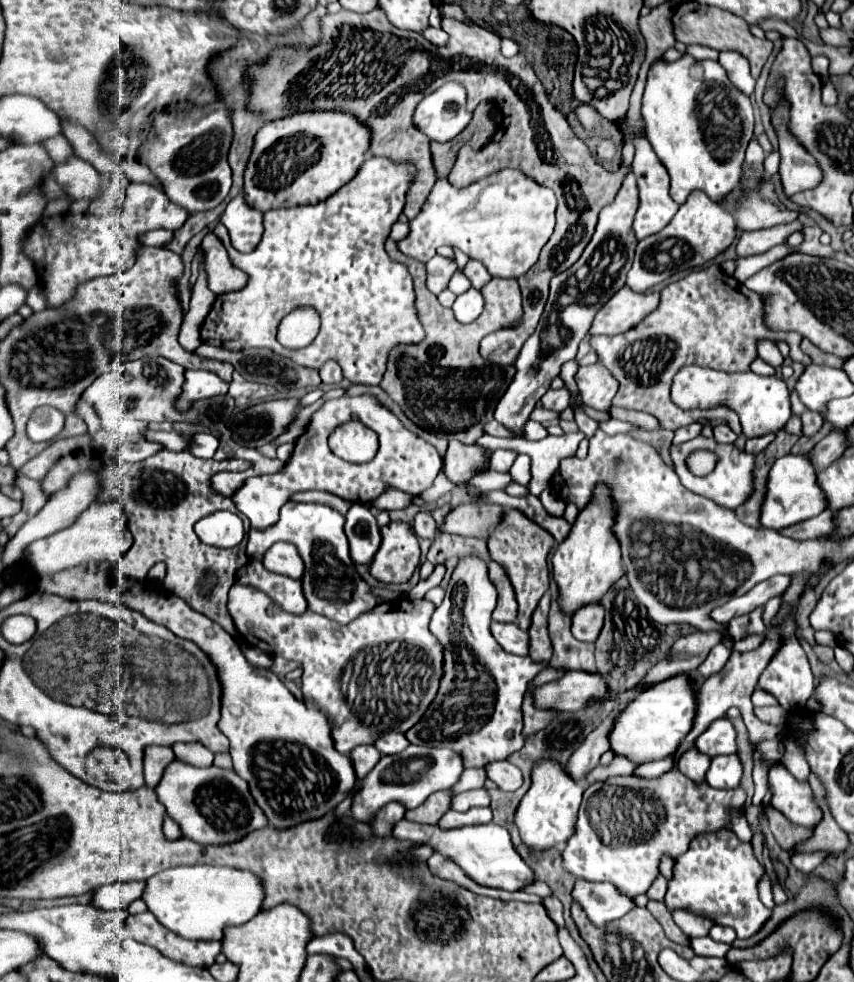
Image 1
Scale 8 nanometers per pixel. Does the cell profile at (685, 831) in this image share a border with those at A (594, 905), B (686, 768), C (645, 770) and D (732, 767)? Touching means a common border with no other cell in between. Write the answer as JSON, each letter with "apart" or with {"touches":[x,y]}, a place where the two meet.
{"A":{"touches":[606,882]},"B":{"touches":[689,778]},"C":{"touches":[651,777]},"D":{"touches":[719,788]}}

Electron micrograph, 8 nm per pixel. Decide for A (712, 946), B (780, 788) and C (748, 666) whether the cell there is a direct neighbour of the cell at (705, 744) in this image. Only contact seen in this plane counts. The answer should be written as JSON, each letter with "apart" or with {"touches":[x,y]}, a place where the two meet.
{"A":"apart","B":"apart","C":{"touches":[707,728]}}

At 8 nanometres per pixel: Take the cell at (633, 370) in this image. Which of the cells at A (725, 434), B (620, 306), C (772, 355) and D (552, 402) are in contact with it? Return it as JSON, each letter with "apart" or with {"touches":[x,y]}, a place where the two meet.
{"A":{"touches":[728,426]},"B":{"touches":[634,325]},"C":{"touches":[760,341]},"D":"apart"}

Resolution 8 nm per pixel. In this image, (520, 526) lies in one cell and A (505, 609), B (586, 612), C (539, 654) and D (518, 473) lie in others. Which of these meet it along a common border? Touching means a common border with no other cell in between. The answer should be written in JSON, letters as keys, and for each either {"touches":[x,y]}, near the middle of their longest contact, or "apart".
{"A":{"touches":[510,584]},"B":"apart","C":{"touches":[534,611]},"D":"apart"}

